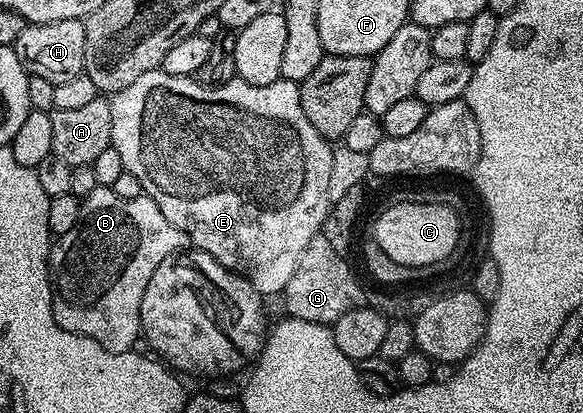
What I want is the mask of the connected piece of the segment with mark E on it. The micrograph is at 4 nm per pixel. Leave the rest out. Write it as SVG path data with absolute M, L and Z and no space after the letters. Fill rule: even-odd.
M157 69L142 73L142 77L138 77L138 81L130 81L130 85L126 85L126 89L117 91L111 96L110 102L112 104L111 147L116 149L119 156L122 157L124 169L138 177L143 194L154 200L158 209L162 209L162 217L166 217L166 221L178 225L178 229L182 229L182 233L186 233L189 244L195 250L205 251L226 270L241 275L262 297L279 296L284 292L290 276L294 274L294 268L298 266L298 257L302 257L306 245L310 245L312 238L321 234L324 219L328 216L330 206L328 190L332 187L332 170L334 170L333 144L329 140L323 139L318 133L318 129L314 129L314 125L310 125L300 104L300 84L280 78L270 85L259 87L250 85L245 79L234 77L228 83L209 85L199 83L194 77L171 75ZM290 205L292 205L292 211L286 211L286 225L284 225L286 233L282 235L284 229L282 229L280 217L284 211L280 211L280 209L288 209Z

